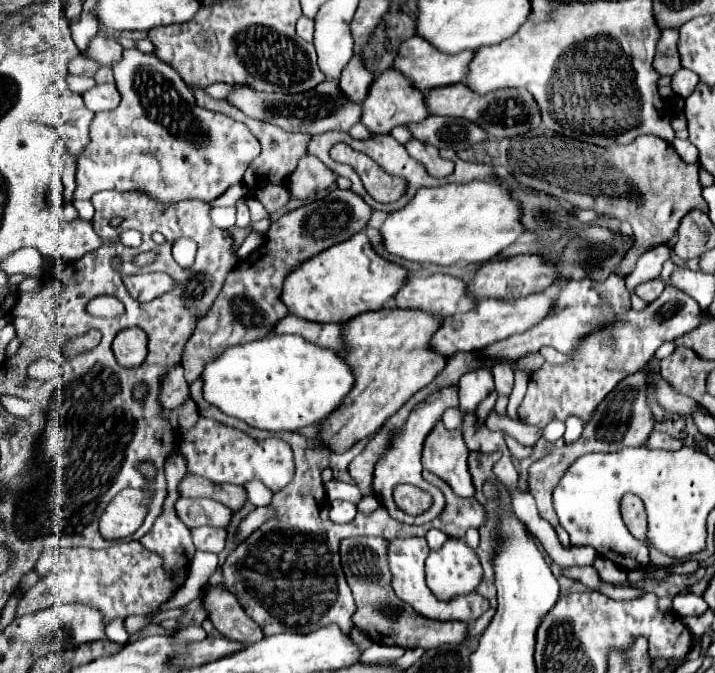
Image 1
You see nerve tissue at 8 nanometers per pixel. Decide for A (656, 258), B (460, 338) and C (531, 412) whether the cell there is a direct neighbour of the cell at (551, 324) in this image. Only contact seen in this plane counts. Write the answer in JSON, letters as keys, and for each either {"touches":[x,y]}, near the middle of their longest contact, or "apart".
{"A":{"touches":[626,286]},"B":{"touches":[519,332]},"C":{"touches":[595,329]}}

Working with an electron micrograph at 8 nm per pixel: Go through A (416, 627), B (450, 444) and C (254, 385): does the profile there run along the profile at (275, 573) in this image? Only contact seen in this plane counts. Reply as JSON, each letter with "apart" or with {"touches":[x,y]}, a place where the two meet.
{"A":{"touches":[344,572]},"B":{"touches":[447,484]},"C":{"touches":[285,430]}}

